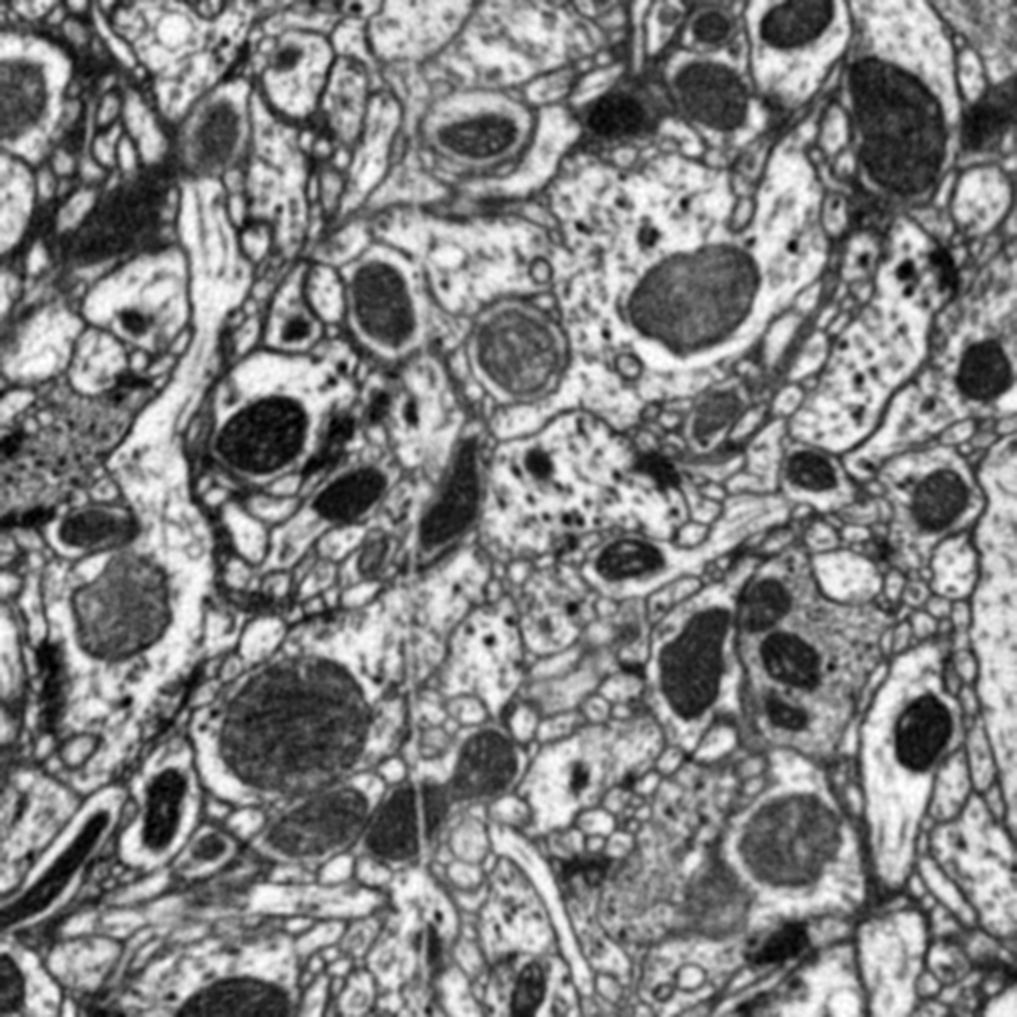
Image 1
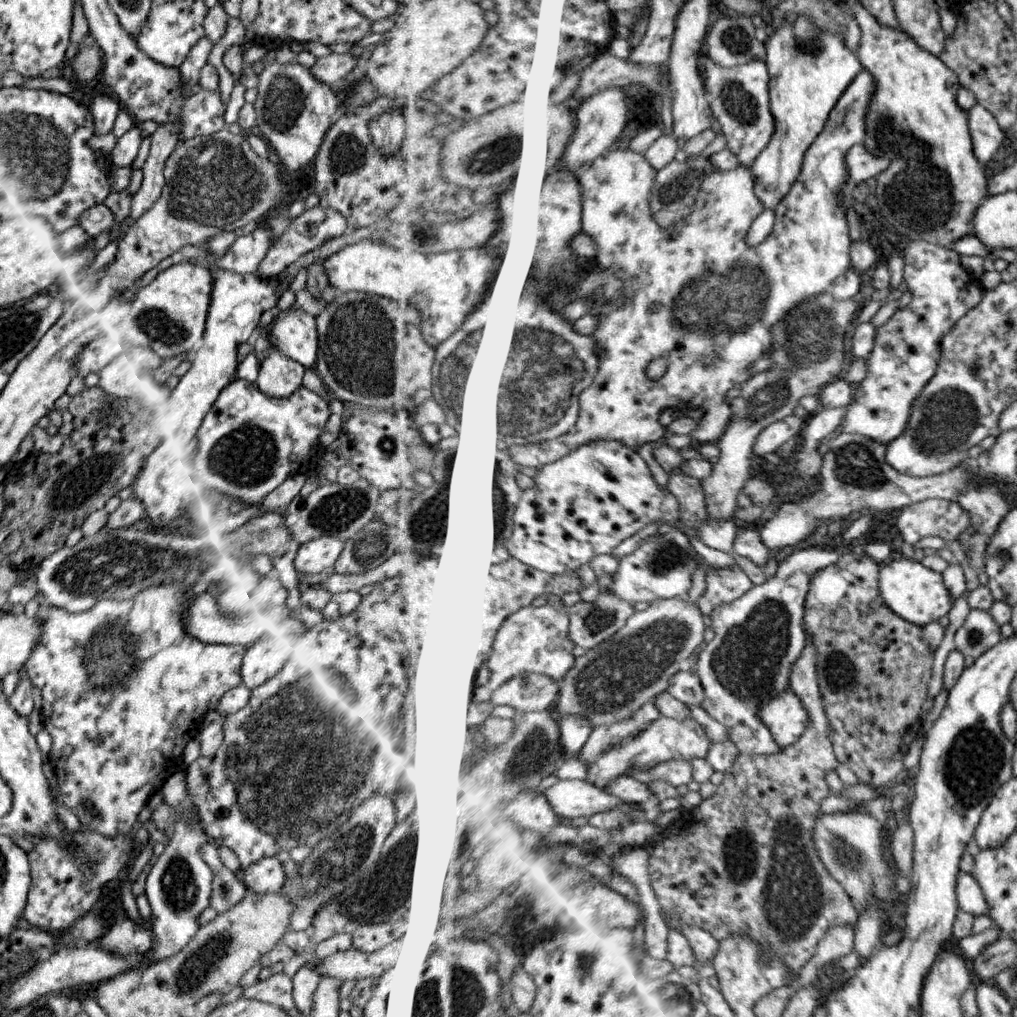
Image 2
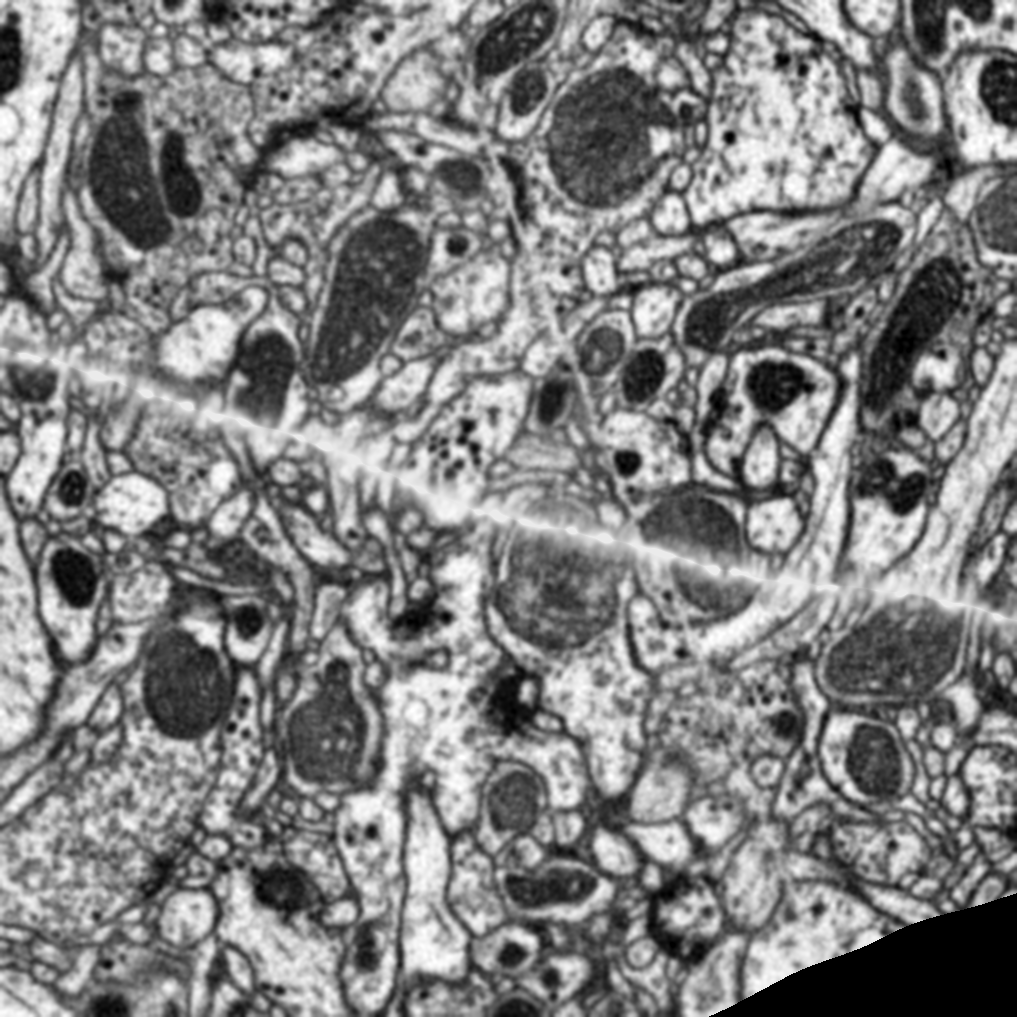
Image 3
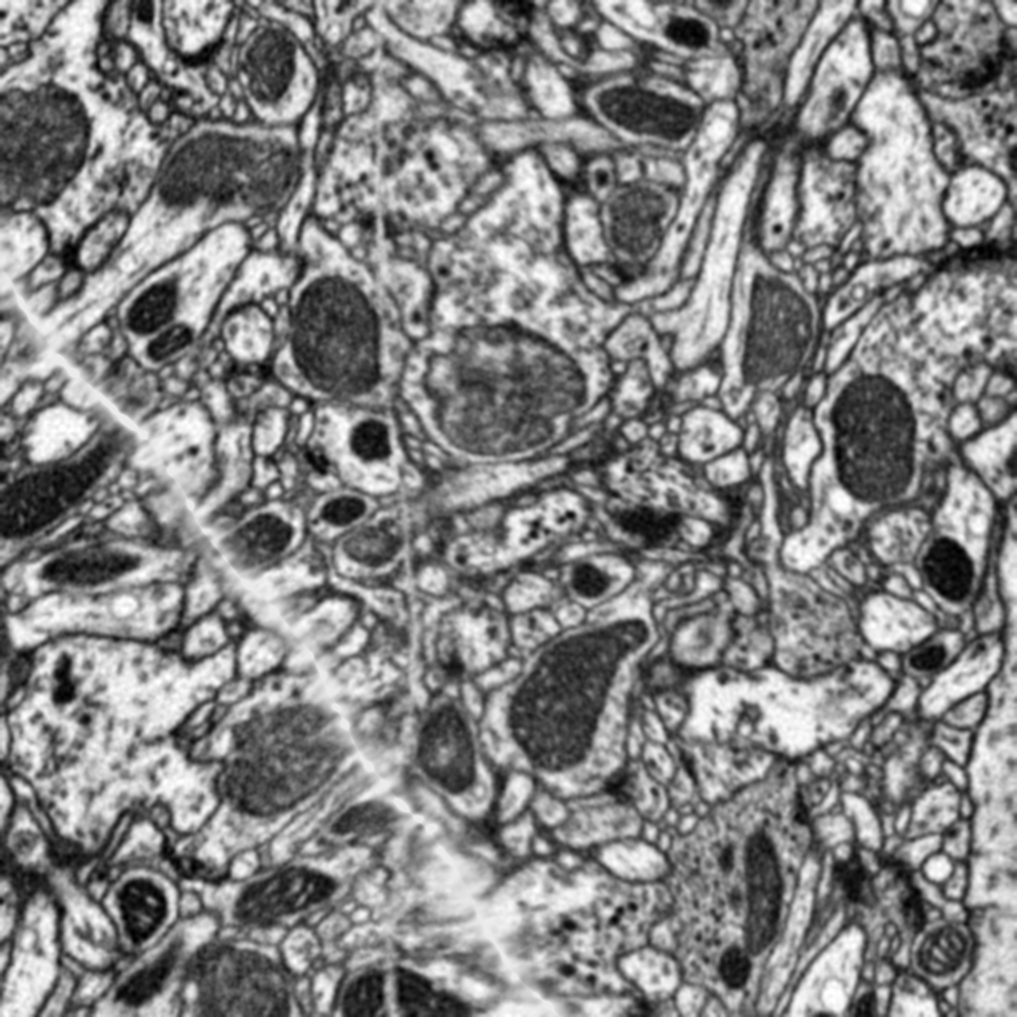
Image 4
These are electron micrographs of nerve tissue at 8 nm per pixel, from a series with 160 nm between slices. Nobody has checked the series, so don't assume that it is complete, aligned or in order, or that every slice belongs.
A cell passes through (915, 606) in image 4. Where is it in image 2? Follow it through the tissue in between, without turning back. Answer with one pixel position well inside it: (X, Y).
(917, 594)

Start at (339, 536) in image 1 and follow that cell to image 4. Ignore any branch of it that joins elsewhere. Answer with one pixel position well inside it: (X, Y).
(303, 572)

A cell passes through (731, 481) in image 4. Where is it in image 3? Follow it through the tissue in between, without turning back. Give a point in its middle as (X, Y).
(328, 596)

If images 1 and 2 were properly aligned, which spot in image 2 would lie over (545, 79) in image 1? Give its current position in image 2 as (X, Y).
(581, 83)

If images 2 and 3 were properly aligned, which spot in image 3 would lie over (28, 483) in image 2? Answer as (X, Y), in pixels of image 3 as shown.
(976, 286)

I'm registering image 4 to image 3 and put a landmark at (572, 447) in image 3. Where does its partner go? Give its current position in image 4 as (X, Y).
(432, 484)

